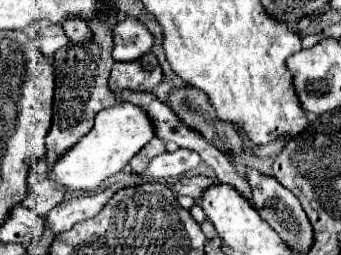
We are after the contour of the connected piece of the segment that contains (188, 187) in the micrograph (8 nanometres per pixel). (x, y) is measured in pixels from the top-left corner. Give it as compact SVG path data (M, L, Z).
M192 176L192 178L182 178L178 180L176 184L172 184L172 190L174 194L188 194L192 196L194 200L200 200L202 194L204 194L204 188L216 184L216 178L210 178L210 176Z

